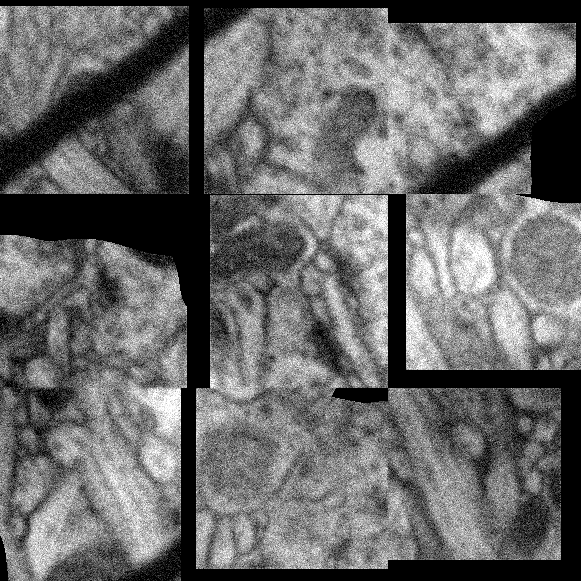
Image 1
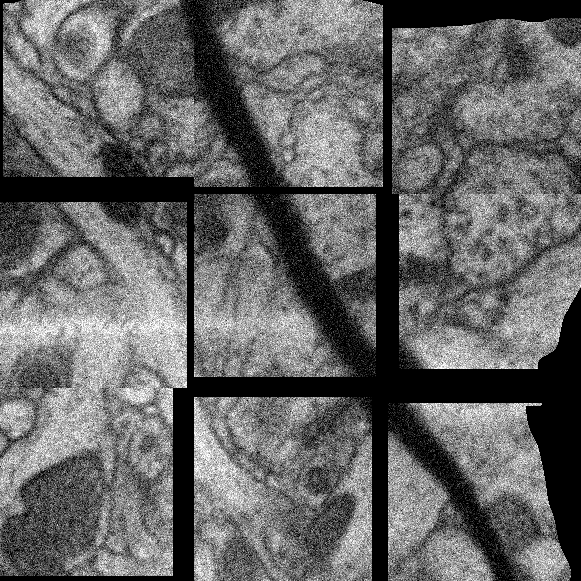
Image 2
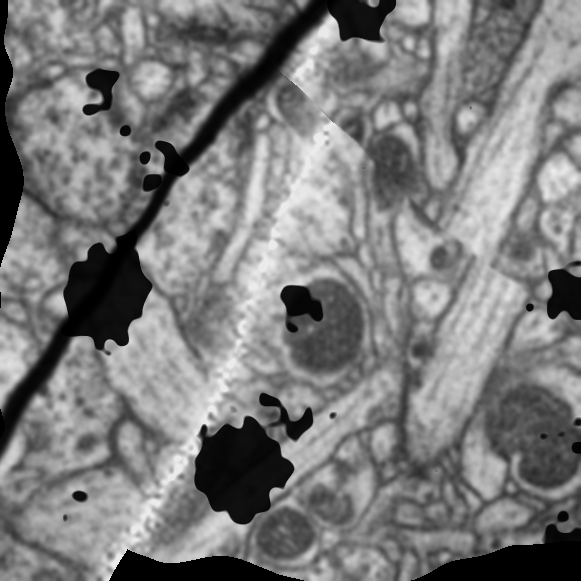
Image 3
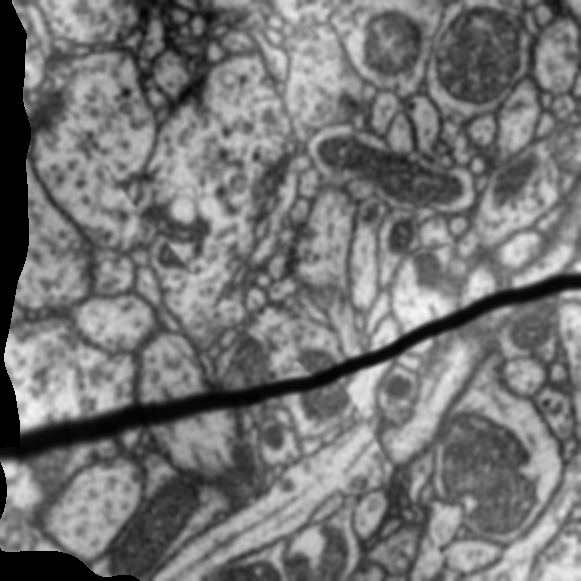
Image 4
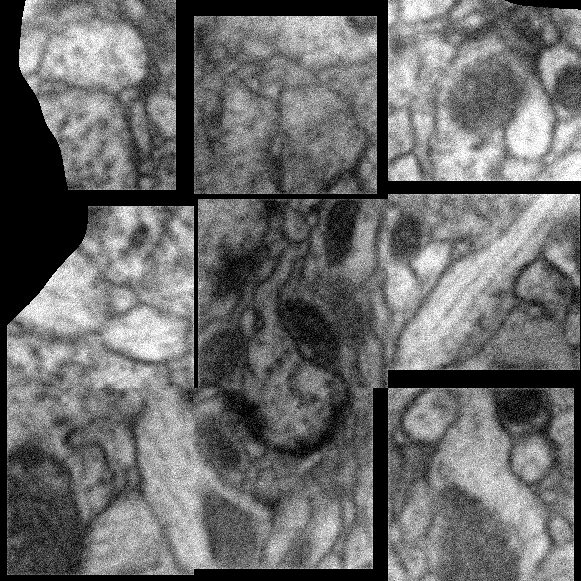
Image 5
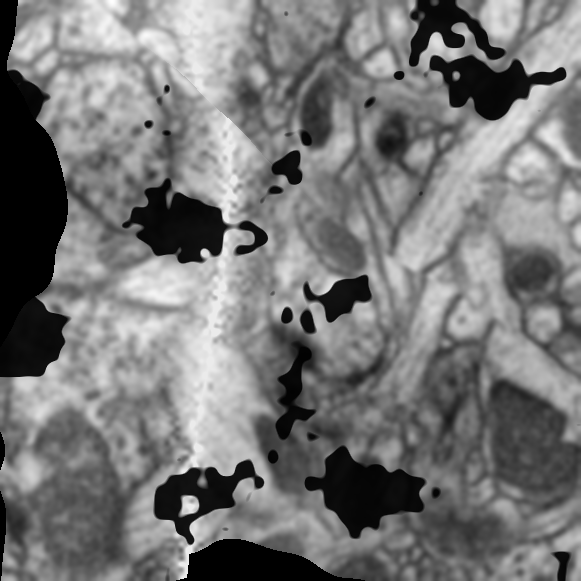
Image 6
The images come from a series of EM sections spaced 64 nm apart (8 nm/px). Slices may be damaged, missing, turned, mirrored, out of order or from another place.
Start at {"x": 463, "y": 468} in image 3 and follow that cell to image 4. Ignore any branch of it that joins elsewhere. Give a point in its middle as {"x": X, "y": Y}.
{"x": 442, "y": 521}

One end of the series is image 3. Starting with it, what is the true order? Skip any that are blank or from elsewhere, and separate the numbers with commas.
3, 1, 4, 2, 6, 5

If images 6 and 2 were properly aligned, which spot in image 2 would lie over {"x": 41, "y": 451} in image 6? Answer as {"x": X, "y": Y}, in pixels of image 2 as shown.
{"x": 533, "y": 540}

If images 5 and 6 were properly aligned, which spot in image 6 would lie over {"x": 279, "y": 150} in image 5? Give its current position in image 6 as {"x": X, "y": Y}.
{"x": 262, "y": 27}

